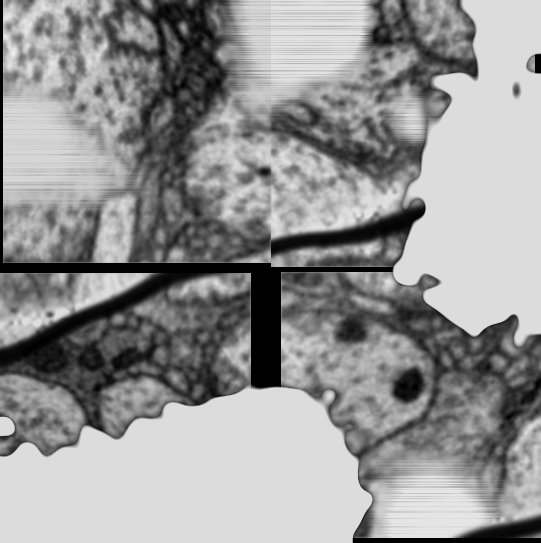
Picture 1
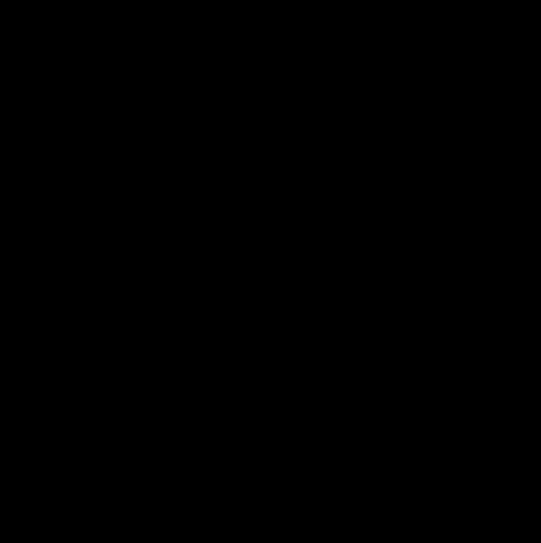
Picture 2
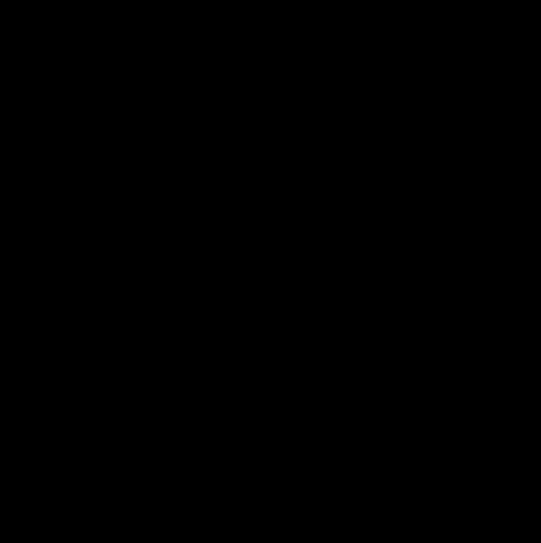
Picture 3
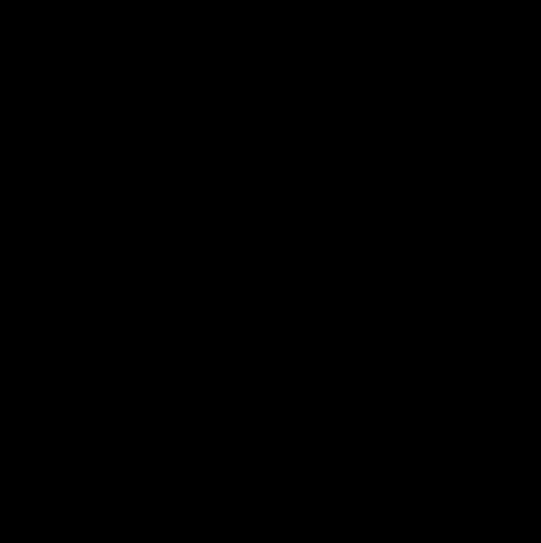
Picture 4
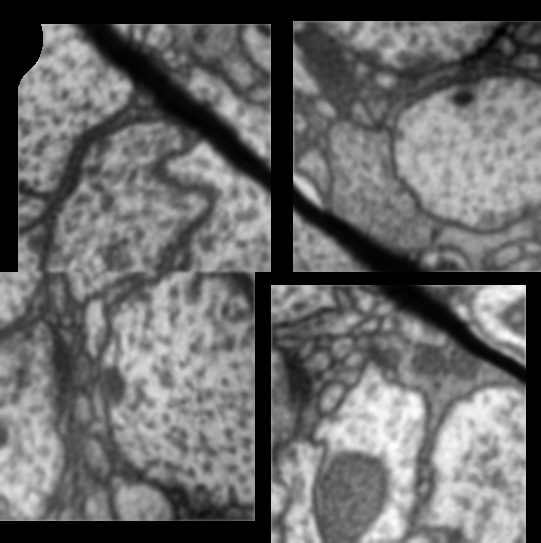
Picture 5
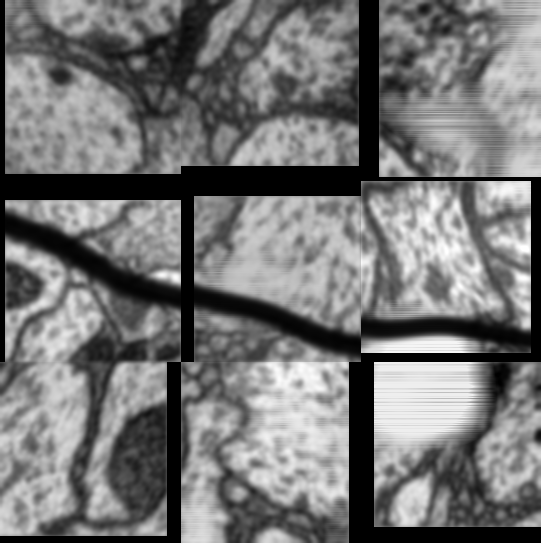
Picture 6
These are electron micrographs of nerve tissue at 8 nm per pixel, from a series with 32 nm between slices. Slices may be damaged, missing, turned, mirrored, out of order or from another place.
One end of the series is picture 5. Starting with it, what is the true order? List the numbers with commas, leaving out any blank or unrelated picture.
5, 6, 1

